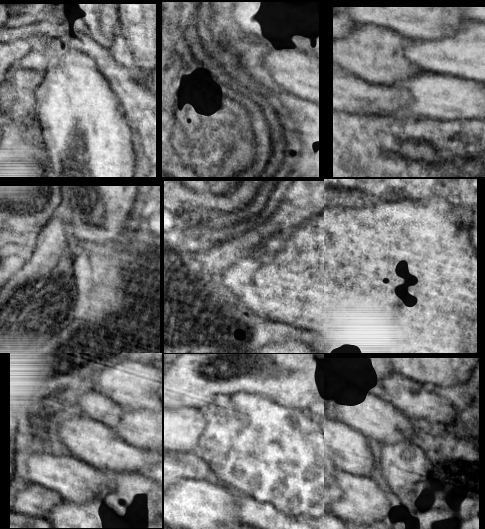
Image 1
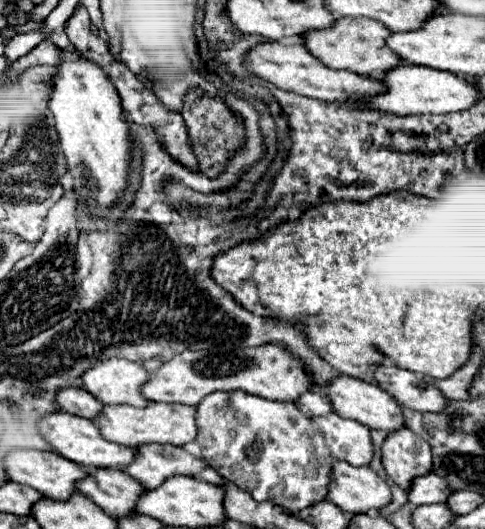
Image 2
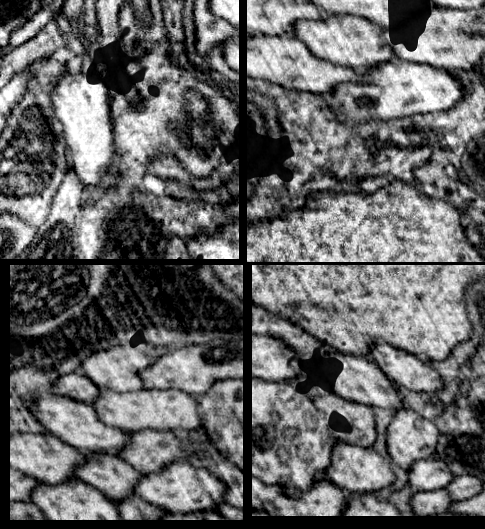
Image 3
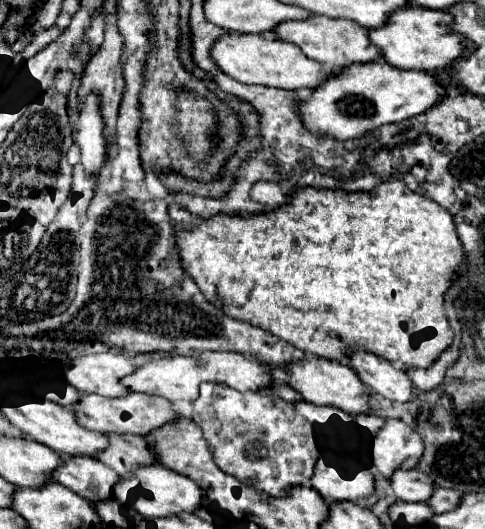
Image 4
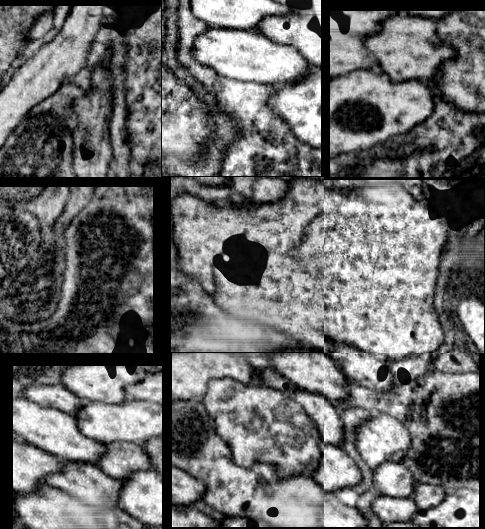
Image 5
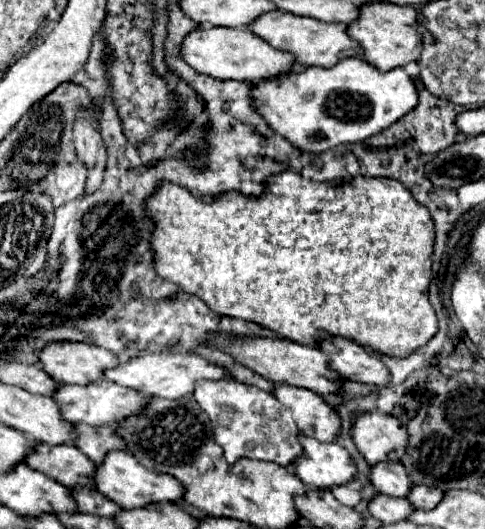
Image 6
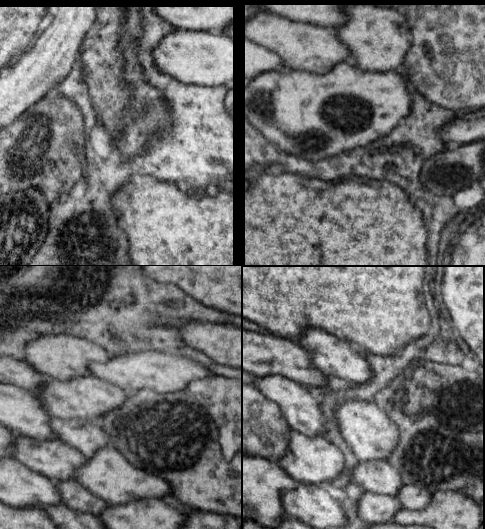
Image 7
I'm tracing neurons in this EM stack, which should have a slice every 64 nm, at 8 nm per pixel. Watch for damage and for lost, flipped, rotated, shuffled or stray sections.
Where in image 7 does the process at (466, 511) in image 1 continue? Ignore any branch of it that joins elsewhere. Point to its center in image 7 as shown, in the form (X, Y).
(411, 497)

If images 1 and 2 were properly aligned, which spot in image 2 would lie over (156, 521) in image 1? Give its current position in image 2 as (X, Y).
(146, 522)

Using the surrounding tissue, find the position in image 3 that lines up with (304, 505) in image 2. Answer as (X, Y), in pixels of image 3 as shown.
(313, 491)

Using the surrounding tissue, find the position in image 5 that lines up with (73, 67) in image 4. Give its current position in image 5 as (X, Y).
(72, 73)

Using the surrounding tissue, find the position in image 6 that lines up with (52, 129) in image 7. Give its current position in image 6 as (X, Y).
(62, 122)

